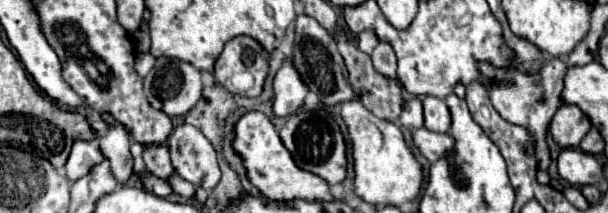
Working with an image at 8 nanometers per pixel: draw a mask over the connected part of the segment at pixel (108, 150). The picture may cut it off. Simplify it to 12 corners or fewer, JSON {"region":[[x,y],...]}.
{"region":[[112,115],[112,127],[100,139],[114,179],[124,185],[132,177],[130,139]]}

